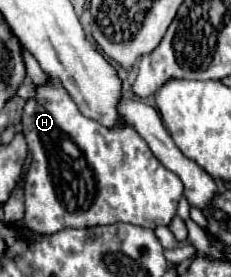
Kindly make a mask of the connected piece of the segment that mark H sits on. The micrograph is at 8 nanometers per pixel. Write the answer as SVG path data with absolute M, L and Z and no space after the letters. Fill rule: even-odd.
M46 77L46 83L34 85L34 91L34 99L24 105L22 113L22 133L32 151L32 163L24 185L24 221L34 237L54 235L62 229L86 229L112 223L132 223L144 229L156 229L172 221L178 209L178 199L182 197L182 181L152 155L150 147L134 127L104 127L86 117L56 77ZM64 141L72 141L80 151L64 151Z

